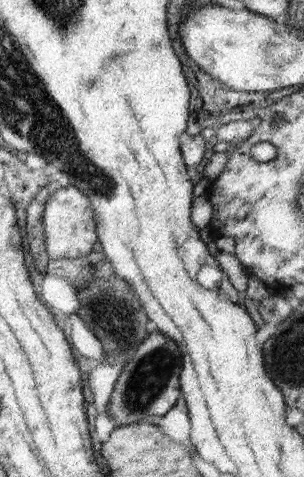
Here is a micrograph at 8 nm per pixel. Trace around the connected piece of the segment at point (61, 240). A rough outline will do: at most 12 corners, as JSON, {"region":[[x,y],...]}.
{"region":[[69,184],[45,204],[50,260],[85,257],[97,242],[87,196]]}

